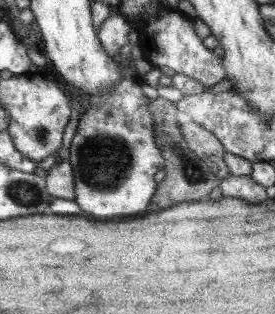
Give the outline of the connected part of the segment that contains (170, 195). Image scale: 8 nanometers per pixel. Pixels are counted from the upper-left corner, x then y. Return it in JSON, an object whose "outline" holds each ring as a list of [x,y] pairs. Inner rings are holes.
{"outline":[[[163,97],[151,99],[151,114],[154,115],[154,130],[157,132],[157,143],[162,148],[163,158],[166,159],[166,175],[159,182],[158,192],[154,194],[153,203],[147,209],[147,212],[155,212],[155,210],[165,210],[181,204],[182,202],[191,202],[204,200],[207,198],[213,188],[220,185],[221,180],[218,175],[211,172],[210,166],[195,154],[191,146],[183,136],[182,126],[179,125],[175,114],[178,107],[176,103],[165,100]]]}

